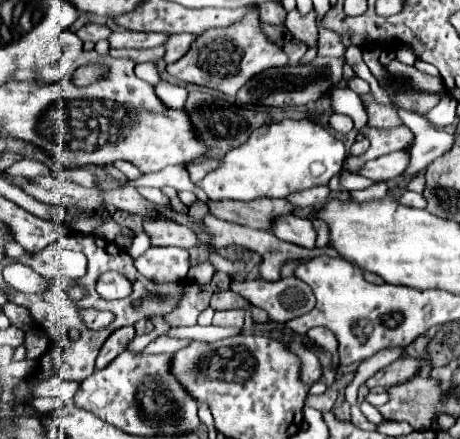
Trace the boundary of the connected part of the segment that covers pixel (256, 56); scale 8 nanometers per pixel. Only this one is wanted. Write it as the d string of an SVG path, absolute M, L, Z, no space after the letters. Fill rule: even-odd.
M244 18L238 26L230 26L228 30L208 30L198 36L198 42L190 48L190 52L168 66L168 74L182 82L214 88L226 96L234 96L254 74L270 66L286 66L288 58L284 50L278 50L272 42L262 38L262 30L258 30L258 18Z

